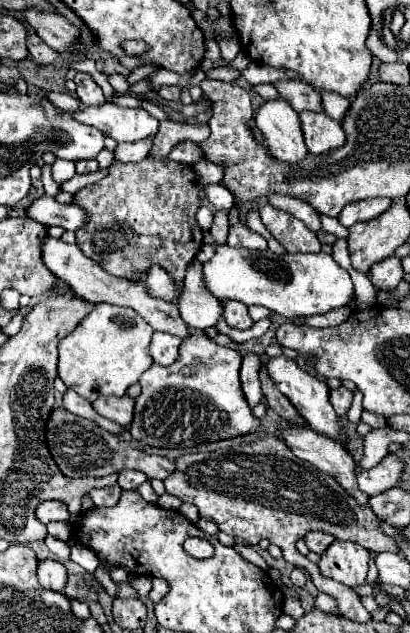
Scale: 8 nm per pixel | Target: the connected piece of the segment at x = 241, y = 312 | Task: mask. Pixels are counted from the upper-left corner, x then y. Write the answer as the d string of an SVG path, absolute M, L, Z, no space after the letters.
M224 302L224 320L228 326L240 330L246 330L254 324L248 316L248 308L242 306L242 302Z

